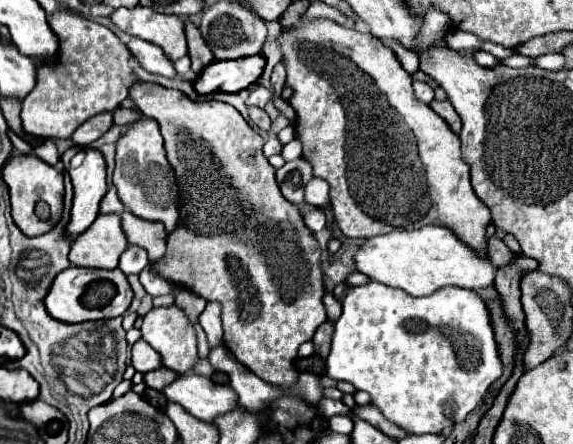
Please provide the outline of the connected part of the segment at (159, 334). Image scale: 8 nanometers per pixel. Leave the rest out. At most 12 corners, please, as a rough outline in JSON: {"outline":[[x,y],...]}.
{"outline":[[178,306],[152,308],[142,336],[166,368],[192,370],[196,334]]}

